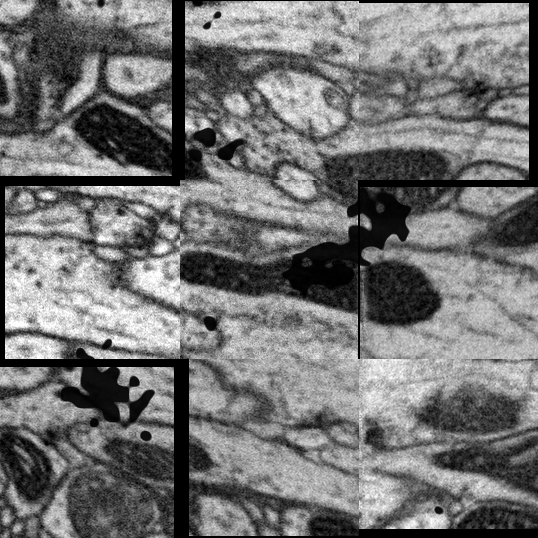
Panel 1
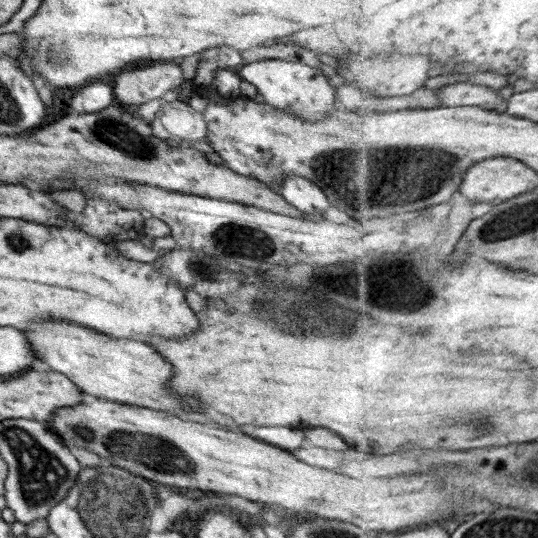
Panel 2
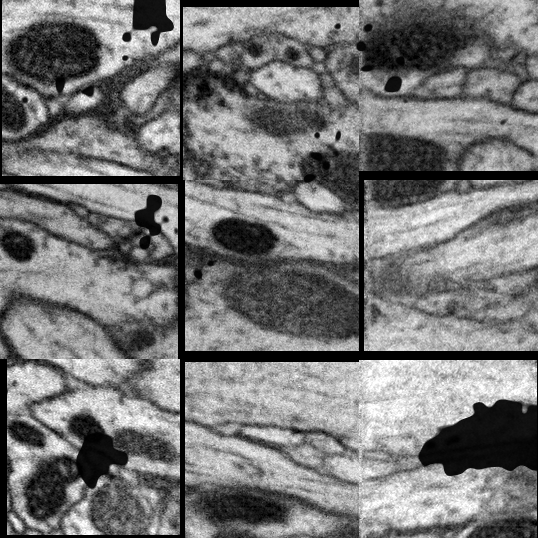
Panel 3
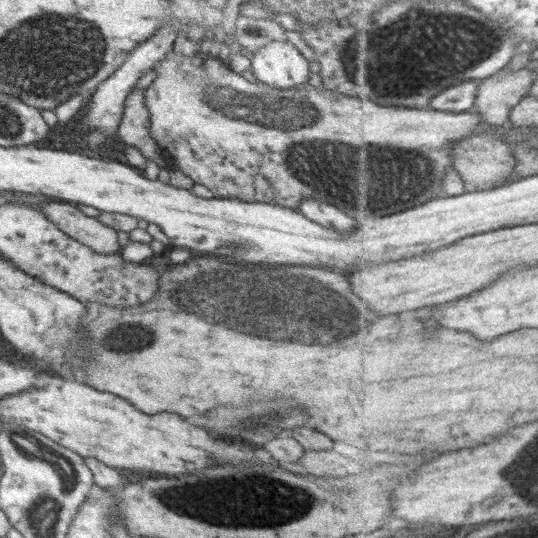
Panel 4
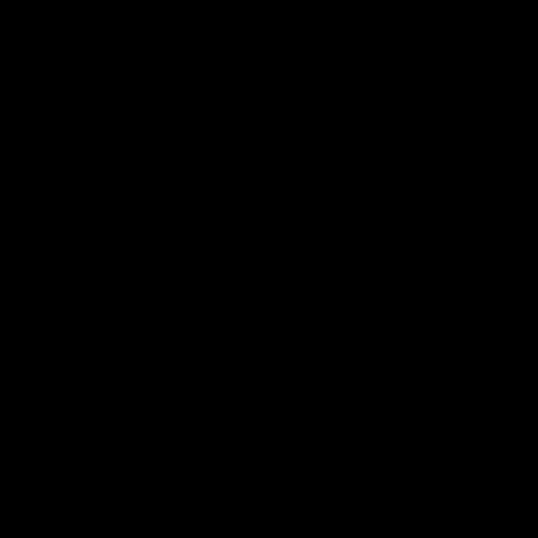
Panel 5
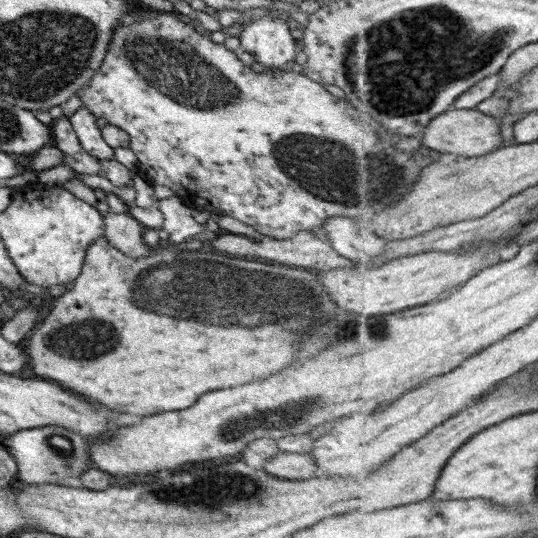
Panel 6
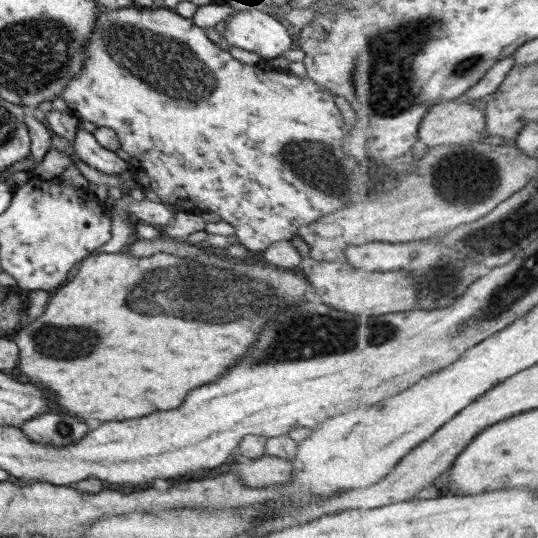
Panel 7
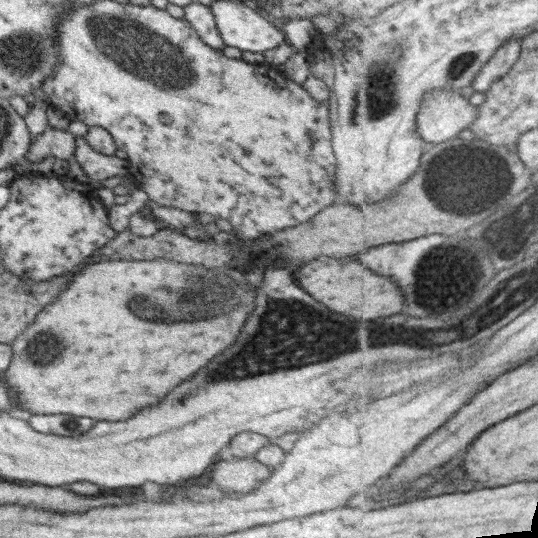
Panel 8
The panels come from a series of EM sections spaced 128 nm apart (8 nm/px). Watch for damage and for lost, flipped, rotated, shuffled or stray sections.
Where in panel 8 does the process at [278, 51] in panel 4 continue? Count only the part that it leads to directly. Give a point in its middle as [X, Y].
[241, 28]

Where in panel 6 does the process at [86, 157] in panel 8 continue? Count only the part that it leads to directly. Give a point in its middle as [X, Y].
[91, 137]

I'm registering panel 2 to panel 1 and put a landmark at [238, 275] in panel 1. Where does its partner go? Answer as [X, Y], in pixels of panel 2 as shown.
[239, 275]

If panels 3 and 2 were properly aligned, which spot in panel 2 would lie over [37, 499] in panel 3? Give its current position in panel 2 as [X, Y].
[30, 502]

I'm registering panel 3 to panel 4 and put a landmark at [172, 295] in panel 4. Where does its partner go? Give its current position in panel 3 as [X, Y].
[170, 299]

